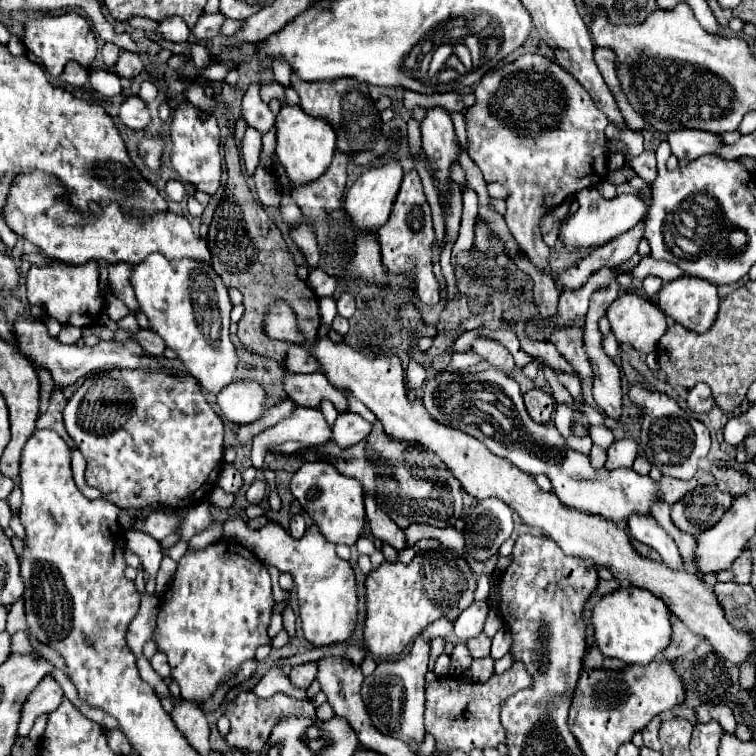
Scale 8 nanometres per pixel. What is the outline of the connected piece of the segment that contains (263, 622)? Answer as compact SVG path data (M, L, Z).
M218 542L210 544L204 550L188 550L178 560L172 586L162 596L160 614L152 634L158 652L164 652L168 656L172 678L180 684L180 696L184 700L202 704L212 696L218 682L232 676L242 662L254 660L256 648L262 644L270 644L266 630L270 624L272 608L274 598L268 568L248 548L240 544Z

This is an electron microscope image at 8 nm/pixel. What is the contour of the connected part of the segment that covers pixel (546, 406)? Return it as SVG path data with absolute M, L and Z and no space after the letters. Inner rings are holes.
M534 388L524 394L524 404L534 422L538 422L538 424L550 422L552 412L554 412L554 398L550 394L546 394L540 388Z

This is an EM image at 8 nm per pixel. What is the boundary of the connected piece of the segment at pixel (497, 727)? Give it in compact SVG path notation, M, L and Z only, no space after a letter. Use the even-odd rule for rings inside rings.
M514 662L502 676L492 676L488 682L466 682L460 678L440 678L432 684L426 686L426 732L432 732L436 738L436 750L442 750L450 754L452 748L470 752L472 748L486 748L486 746L496 746L500 742L506 742L506 732L500 724L500 704L514 692L528 688L532 684L530 676L526 674L526 668L522 662Z

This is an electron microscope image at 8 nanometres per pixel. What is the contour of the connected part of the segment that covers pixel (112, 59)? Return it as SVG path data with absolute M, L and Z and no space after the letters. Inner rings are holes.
M106 42L106 44L104 44L104 48L102 48L104 64L106 64L108 68L114 68L114 64L116 64L118 56L120 56L120 48L118 48L116 44L112 44L112 42Z

